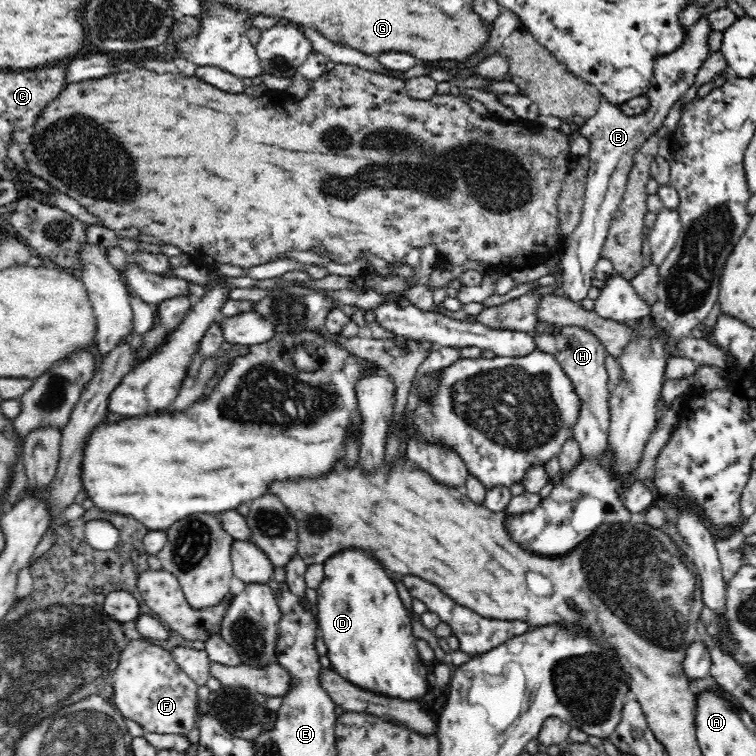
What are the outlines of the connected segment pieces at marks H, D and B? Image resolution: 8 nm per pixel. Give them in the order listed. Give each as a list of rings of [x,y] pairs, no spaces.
[[[557,326],[554,334],[534,337],[537,348],[553,354],[564,372],[571,378],[574,390],[581,400],[580,414],[573,428],[573,438],[580,447],[581,459],[597,463],[608,452],[610,393],[604,360],[609,354],[594,335],[576,326]]]
[[[346,550],[324,562],[324,580],[317,591],[317,622],[319,635],[324,640],[330,659],[330,669],[342,676],[347,682],[370,691],[402,701],[416,701],[429,692],[428,666],[416,649],[417,638],[412,635],[409,612],[407,612],[394,582],[383,570],[383,566],[364,550]]]
[[[701,16],[686,30],[685,40],[678,49],[671,54],[656,58],[651,86],[644,94],[649,106],[643,114],[625,116],[608,99],[601,98],[597,114],[580,125],[578,130],[571,130],[571,133],[583,134],[590,141],[587,157],[591,162],[580,222],[559,252],[562,266],[559,278],[564,296],[572,302],[580,304],[588,296],[588,290],[592,288],[595,266],[601,259],[600,252],[608,232],[608,224],[622,201],[634,152],[639,150],[639,146],[648,140],[649,136],[656,135],[676,101],[682,99],[695,84],[696,74],[711,52],[708,47],[711,30],[711,22],[706,16]]]

